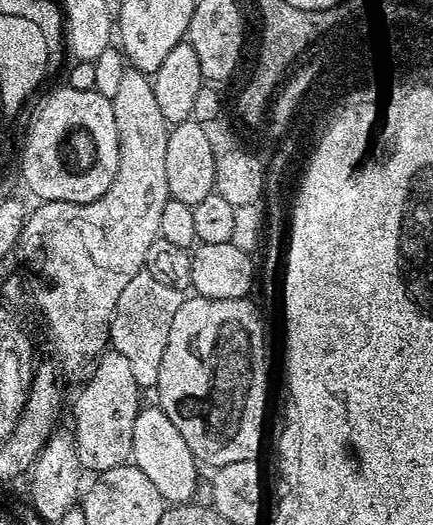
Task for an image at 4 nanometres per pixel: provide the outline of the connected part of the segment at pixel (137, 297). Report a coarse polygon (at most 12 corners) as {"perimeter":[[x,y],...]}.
{"perimeter":[[138,272],[107,324],[140,389],[159,377],[179,288]]}

